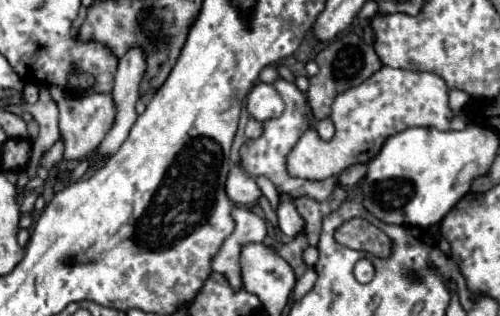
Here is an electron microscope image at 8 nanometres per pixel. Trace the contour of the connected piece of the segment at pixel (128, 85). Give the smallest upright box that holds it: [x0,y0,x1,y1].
[97,47,147,155]

